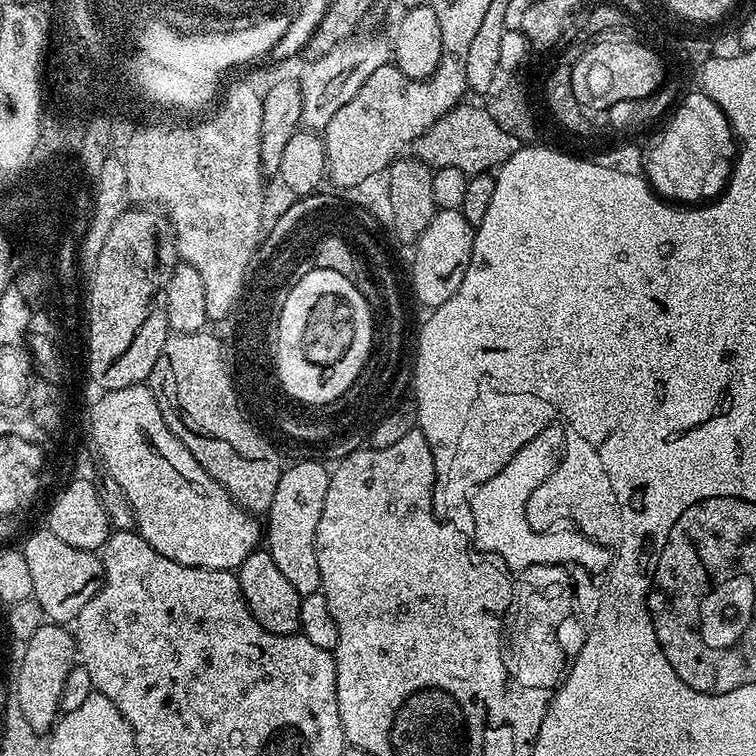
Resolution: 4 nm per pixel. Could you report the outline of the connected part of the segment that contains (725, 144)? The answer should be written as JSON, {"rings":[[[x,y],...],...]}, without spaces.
{"rings":[[[702,90],[695,91],[679,101],[668,126],[644,158],[644,176],[653,192],[676,204],[698,204],[719,197],[728,185],[738,150],[725,112]]]}

